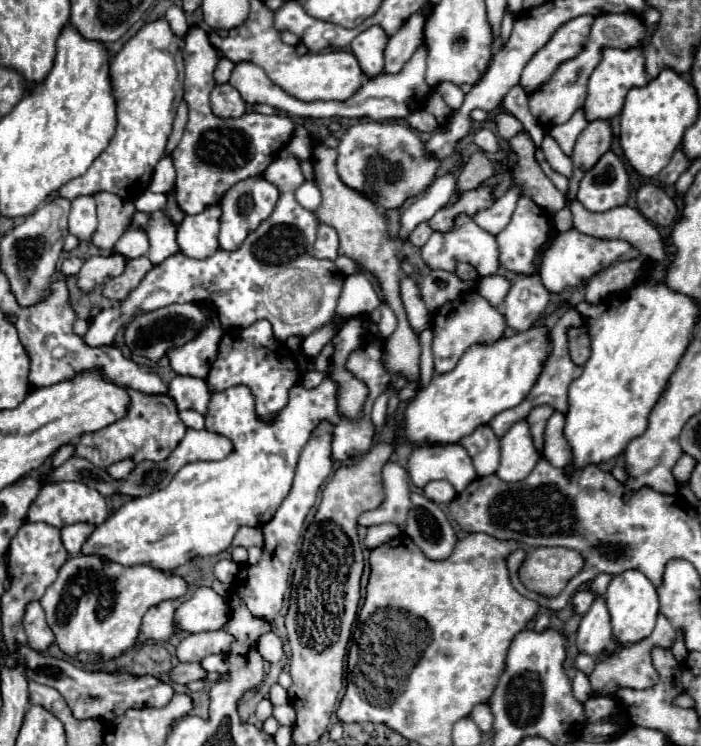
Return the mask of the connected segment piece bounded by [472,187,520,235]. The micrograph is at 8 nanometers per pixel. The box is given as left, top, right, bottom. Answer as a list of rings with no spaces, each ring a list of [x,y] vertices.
[[[510,187],[510,191],[504,197],[500,197],[492,207],[474,213],[472,221],[478,227],[482,227],[484,231],[490,231],[492,235],[500,233],[508,225],[518,197],[520,197],[520,189],[518,187]]]

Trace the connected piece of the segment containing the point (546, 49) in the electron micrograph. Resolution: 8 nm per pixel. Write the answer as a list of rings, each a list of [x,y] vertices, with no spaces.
[[[580,15],[556,29],[550,41],[534,53],[534,57],[522,71],[520,85],[526,89],[526,93],[538,89],[544,81],[550,79],[550,75],[556,71],[560,63],[572,59],[574,55],[578,55],[578,51],[582,51],[592,23],[592,15]]]

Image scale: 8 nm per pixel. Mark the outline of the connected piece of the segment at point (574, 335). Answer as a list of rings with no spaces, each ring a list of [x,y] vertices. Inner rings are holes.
[[[572,329],[568,333],[570,337],[570,355],[574,359],[574,363],[584,365],[588,355],[590,355],[590,339],[588,339],[588,331],[586,329]]]

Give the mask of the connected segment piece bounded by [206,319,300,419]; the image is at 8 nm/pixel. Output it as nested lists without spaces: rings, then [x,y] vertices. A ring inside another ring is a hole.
[[[256,321],[246,329],[228,329],[220,341],[218,357],[208,373],[208,387],[212,393],[224,391],[228,387],[244,385],[252,391],[256,399],[256,413],[262,419],[270,419],[288,401],[288,389],[300,381],[296,361],[284,343],[272,337],[272,327],[268,321]]]

